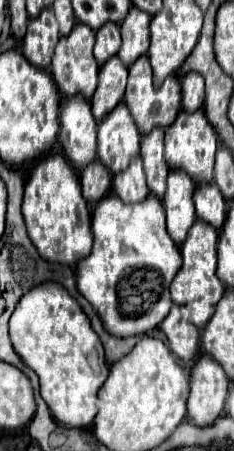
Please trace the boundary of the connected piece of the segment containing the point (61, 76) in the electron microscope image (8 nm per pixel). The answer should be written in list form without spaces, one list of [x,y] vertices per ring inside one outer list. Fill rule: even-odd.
[[[78,22],[74,26],[74,32],[70,32],[70,36],[62,36],[54,48],[54,56],[52,56],[52,64],[50,64],[50,72],[54,82],[58,84],[58,90],[64,96],[74,96],[74,94],[82,94],[92,98],[94,90],[96,90],[96,82],[98,82],[98,62],[92,54],[94,48],[94,30],[86,28],[86,24]]]

